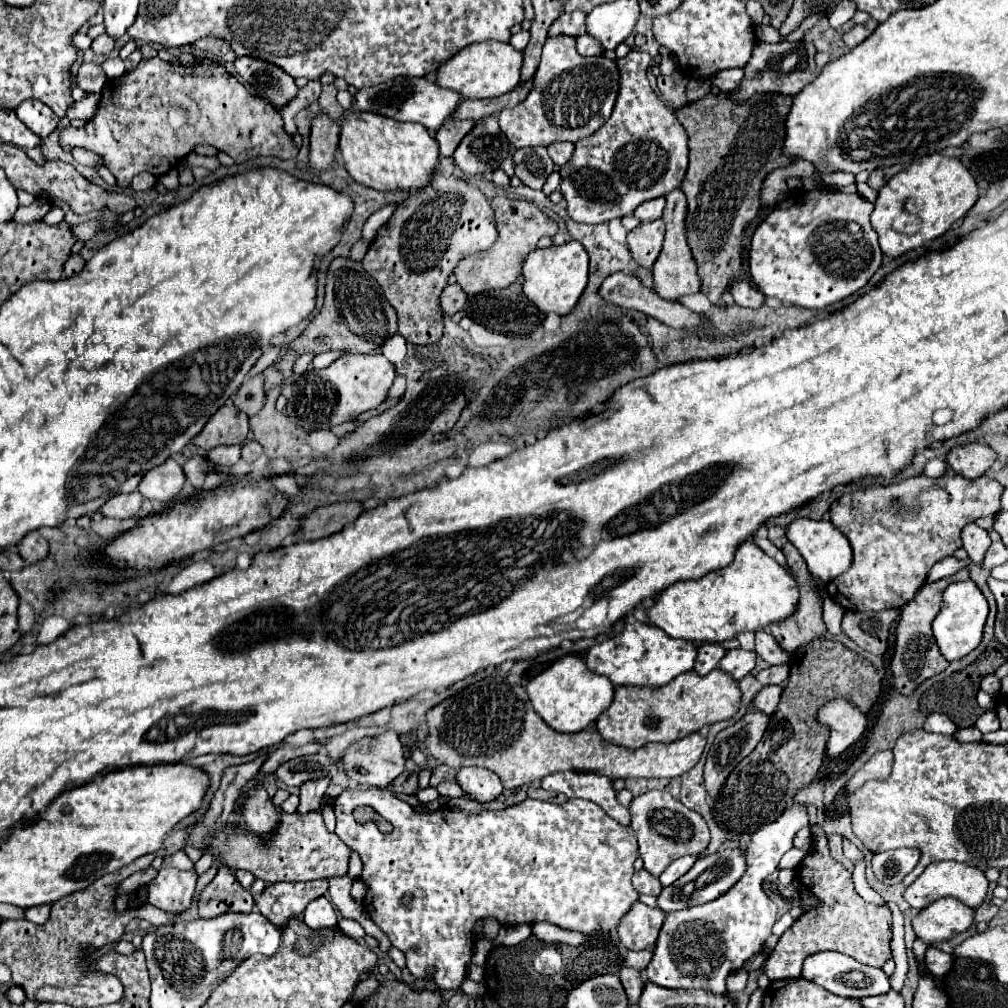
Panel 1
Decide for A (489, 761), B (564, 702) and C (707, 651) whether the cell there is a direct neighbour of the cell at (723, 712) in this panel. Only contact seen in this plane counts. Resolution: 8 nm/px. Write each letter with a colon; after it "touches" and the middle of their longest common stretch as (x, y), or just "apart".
A: touches (643, 745)
B: touches (607, 709)
C: touches (704, 674)

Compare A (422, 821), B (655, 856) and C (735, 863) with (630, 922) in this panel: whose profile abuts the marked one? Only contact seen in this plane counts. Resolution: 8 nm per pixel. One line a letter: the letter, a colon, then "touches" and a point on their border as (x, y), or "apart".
A: touches (625, 915)
B: apart
C: touches (661, 909)

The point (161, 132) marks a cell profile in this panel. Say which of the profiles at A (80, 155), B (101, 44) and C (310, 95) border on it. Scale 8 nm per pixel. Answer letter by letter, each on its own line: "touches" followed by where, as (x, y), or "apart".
A: touches (90, 151)
B: apart
C: touches (283, 125)

